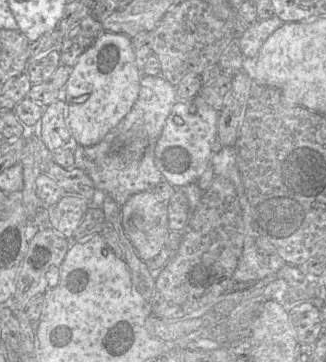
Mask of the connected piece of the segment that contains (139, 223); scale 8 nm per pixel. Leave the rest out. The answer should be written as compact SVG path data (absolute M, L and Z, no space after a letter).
M143 191L128 198L125 204L121 206L121 215L125 233L139 257L145 262L155 258L165 247L170 231L167 204L160 201L153 191Z

